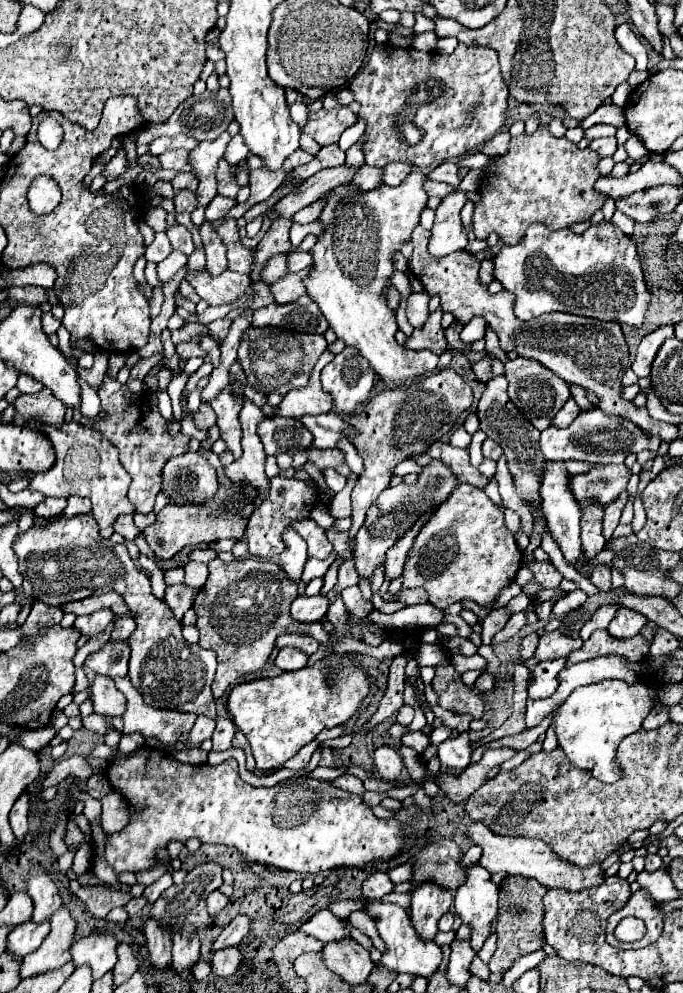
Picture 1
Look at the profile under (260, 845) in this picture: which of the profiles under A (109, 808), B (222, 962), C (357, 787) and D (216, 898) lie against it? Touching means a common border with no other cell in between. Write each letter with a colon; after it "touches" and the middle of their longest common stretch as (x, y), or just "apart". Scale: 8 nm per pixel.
A: touches (128, 807)
B: apart
C: touches (343, 789)
D: apart

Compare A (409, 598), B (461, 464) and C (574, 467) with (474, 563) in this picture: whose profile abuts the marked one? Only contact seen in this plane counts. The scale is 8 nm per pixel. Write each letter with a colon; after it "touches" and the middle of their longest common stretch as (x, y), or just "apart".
A: touches (419, 588)
B: touches (472, 486)
C: apart

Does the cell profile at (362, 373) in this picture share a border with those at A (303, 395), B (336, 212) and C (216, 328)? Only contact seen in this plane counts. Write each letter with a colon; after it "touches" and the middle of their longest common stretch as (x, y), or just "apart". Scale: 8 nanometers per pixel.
A: touches (321, 384)
B: touches (363, 357)
C: apart

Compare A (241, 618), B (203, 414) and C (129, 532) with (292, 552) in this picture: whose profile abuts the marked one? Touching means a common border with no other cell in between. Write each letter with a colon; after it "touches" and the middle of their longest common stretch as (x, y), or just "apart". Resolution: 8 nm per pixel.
A: touches (285, 572)
B: apart
C: apart

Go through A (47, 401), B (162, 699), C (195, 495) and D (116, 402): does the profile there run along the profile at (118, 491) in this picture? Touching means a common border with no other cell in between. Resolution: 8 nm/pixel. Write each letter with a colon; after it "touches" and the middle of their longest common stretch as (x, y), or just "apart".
A: touches (47, 424)
B: touches (96, 520)
C: apart
D: touches (119, 461)

